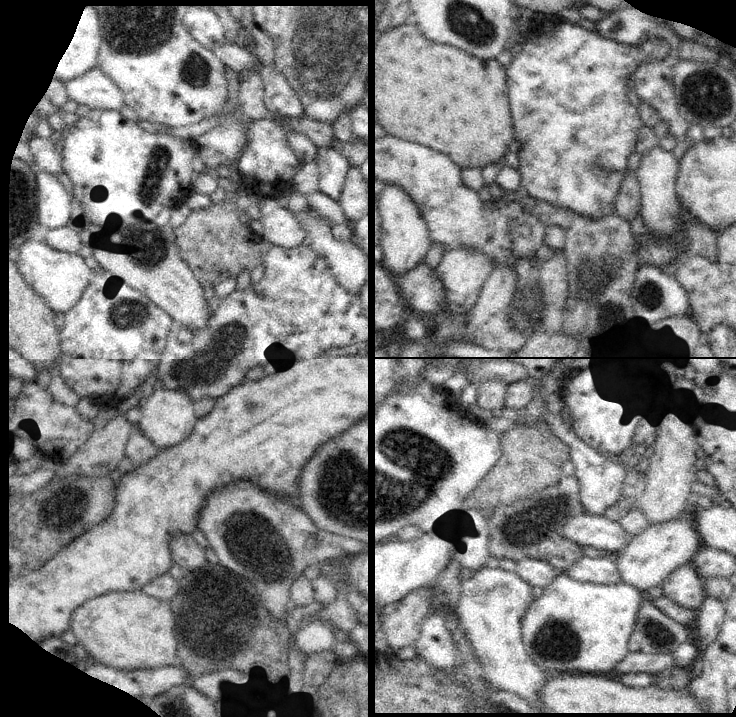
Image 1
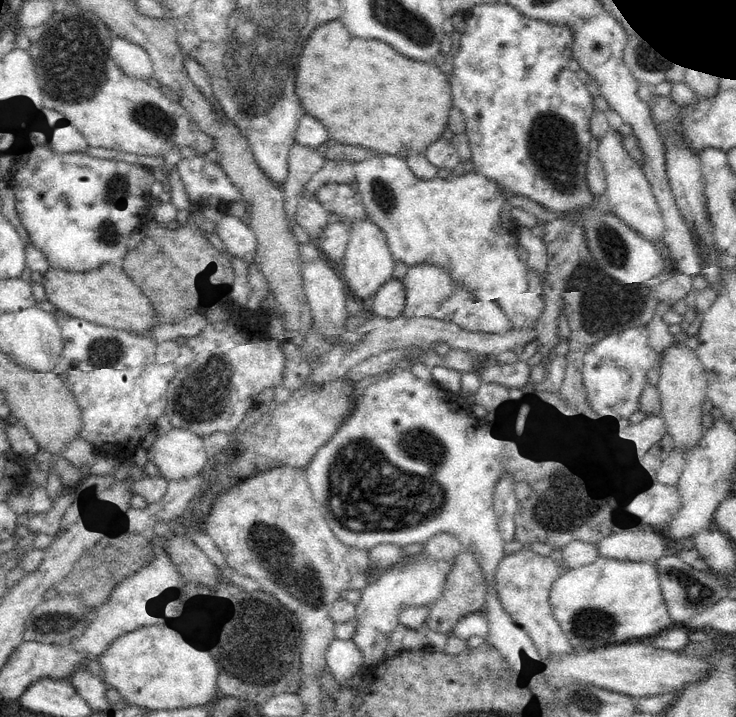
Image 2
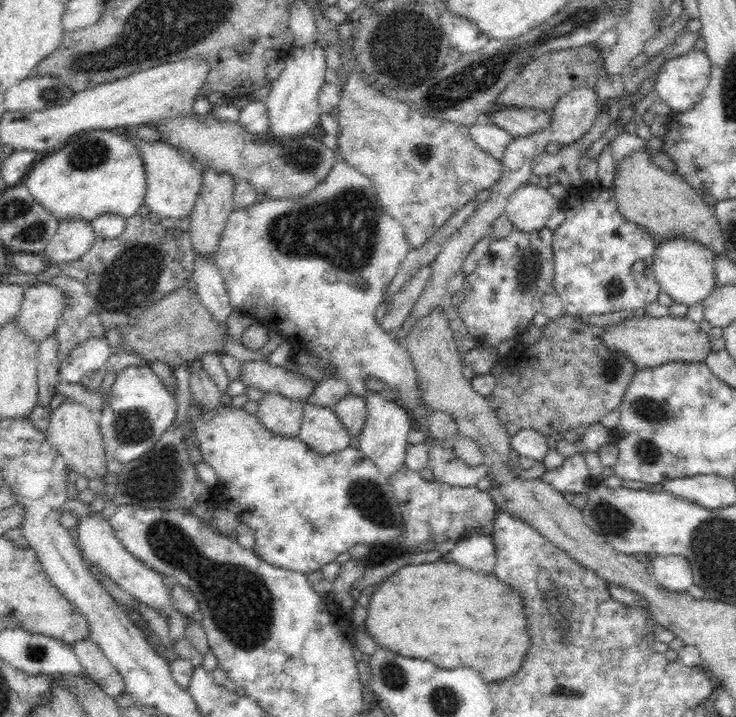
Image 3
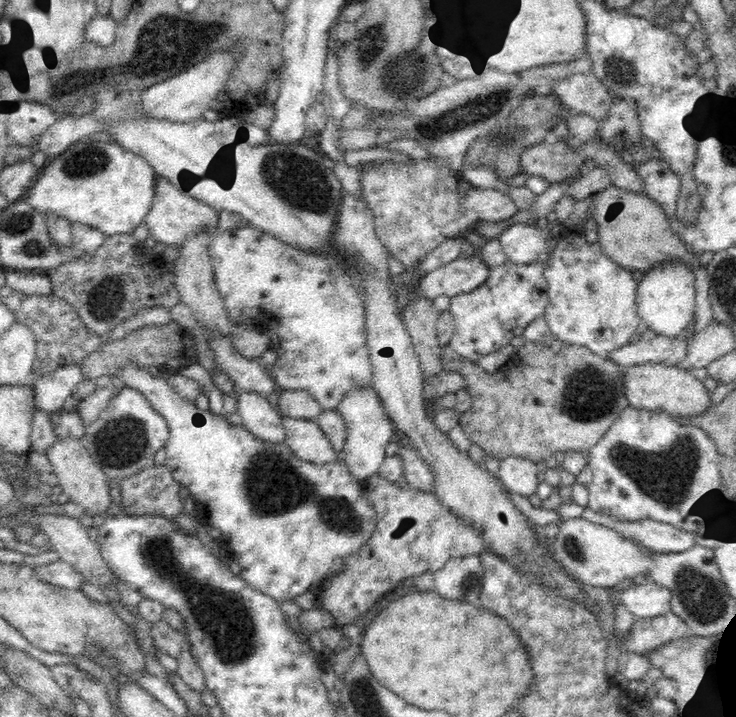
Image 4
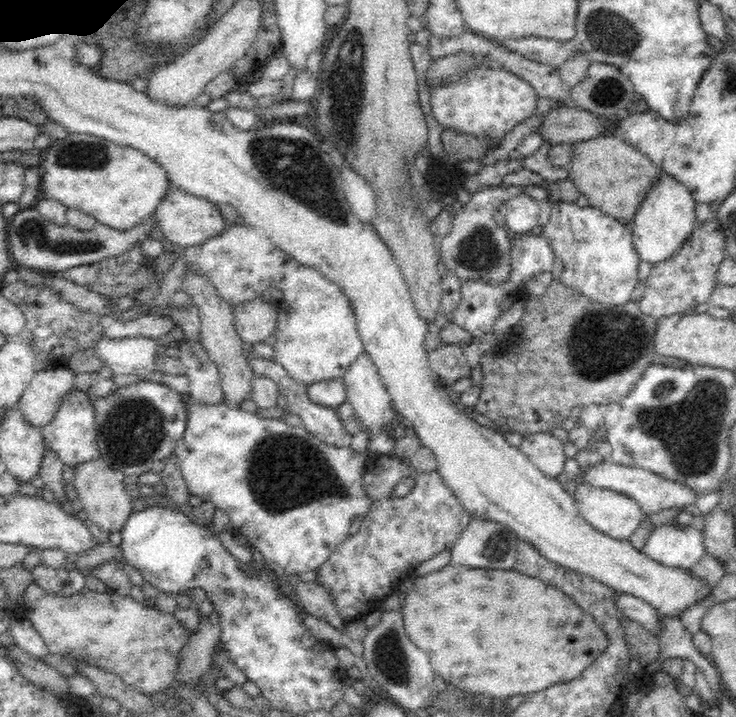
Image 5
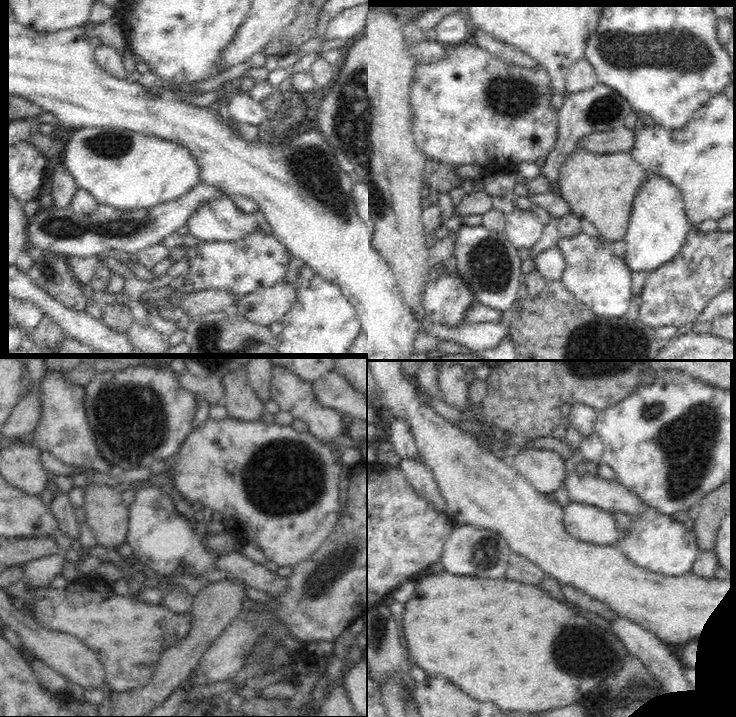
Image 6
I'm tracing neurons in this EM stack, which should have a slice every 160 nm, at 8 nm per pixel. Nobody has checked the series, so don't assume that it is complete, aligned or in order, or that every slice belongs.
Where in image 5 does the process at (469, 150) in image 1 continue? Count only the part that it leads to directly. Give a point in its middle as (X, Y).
(495, 634)

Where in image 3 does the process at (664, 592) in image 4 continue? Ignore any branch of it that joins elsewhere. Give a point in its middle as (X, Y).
(674, 573)

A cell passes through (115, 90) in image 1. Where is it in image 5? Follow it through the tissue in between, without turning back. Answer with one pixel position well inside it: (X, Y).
(654, 494)

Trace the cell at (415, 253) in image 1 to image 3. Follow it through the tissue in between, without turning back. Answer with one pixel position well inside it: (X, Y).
(384, 440)

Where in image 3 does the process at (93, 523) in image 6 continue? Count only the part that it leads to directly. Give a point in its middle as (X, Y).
(73, 432)

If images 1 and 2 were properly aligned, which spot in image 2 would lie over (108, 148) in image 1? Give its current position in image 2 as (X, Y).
(60, 188)

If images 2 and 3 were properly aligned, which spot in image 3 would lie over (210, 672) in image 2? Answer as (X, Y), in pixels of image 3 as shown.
(437, 9)

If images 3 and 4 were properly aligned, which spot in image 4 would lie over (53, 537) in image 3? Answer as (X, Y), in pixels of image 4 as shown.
(38, 548)

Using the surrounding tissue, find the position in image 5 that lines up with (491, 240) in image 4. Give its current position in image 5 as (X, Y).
(488, 213)

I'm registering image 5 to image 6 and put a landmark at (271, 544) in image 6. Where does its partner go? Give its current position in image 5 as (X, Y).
(277, 540)

